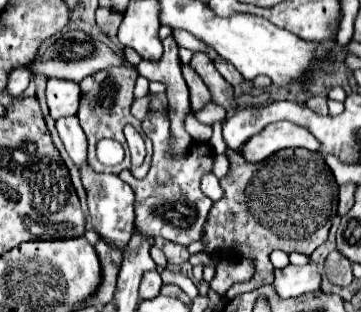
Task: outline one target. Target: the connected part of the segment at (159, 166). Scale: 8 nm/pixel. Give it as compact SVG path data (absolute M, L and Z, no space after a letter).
M150 109L146 119L142 121L144 133L154 143L152 167L144 179L134 179L129 170L123 170L118 177L128 183L135 194L134 232L150 237L164 237L178 245L190 245L200 241L204 235L204 223L208 211L212 207L212 199L206 197L200 189L200 181L204 173L212 171L214 153L208 143L192 143L190 151L184 157L168 155L168 141L170 141L170 119L168 113Z

